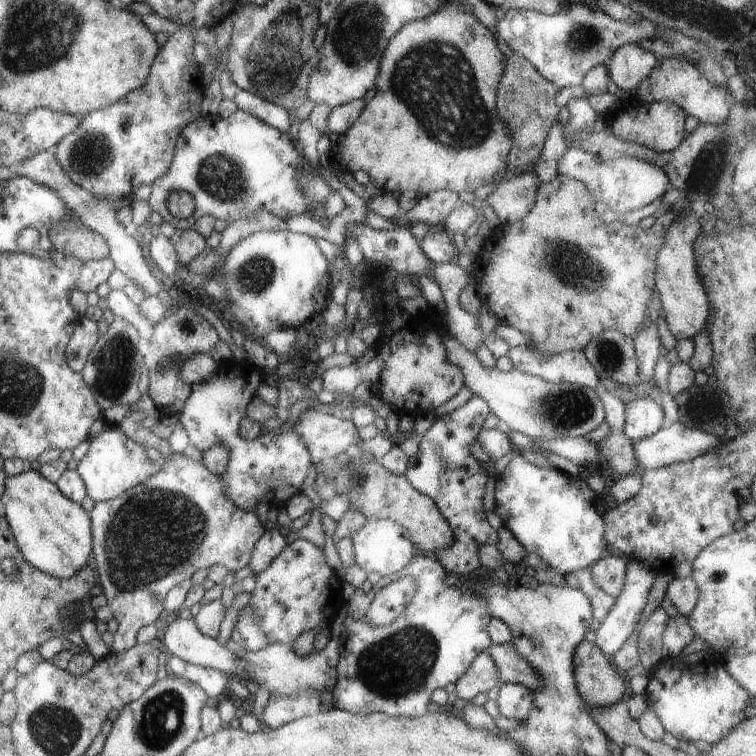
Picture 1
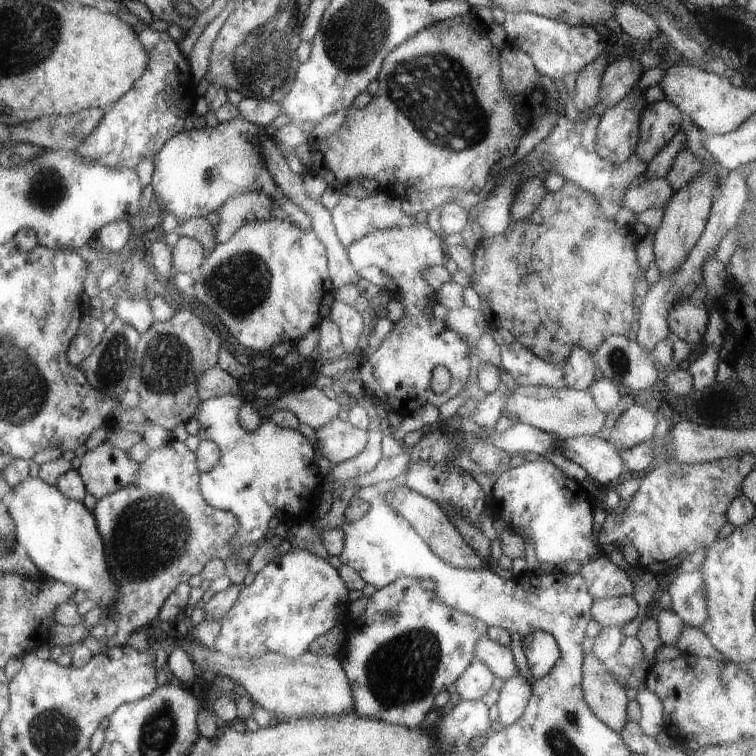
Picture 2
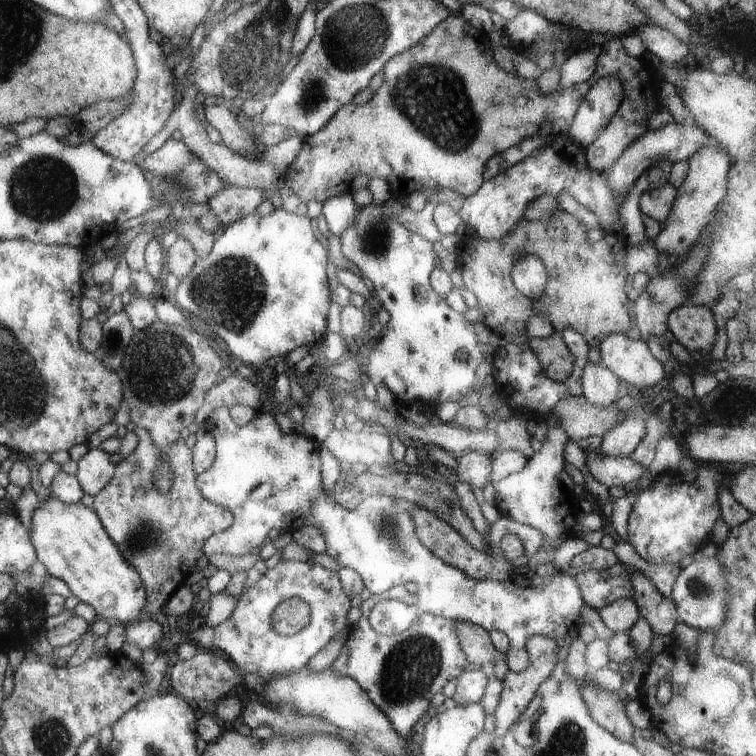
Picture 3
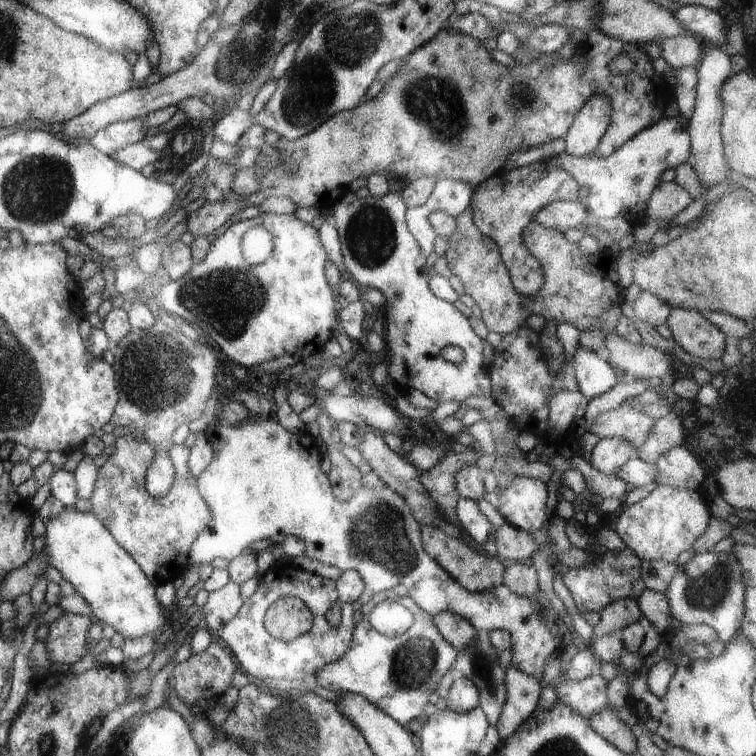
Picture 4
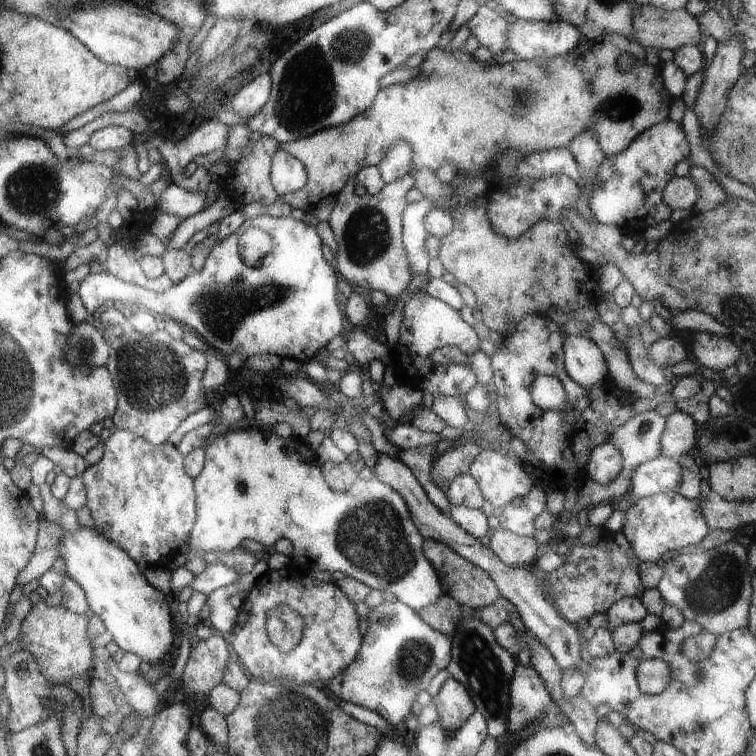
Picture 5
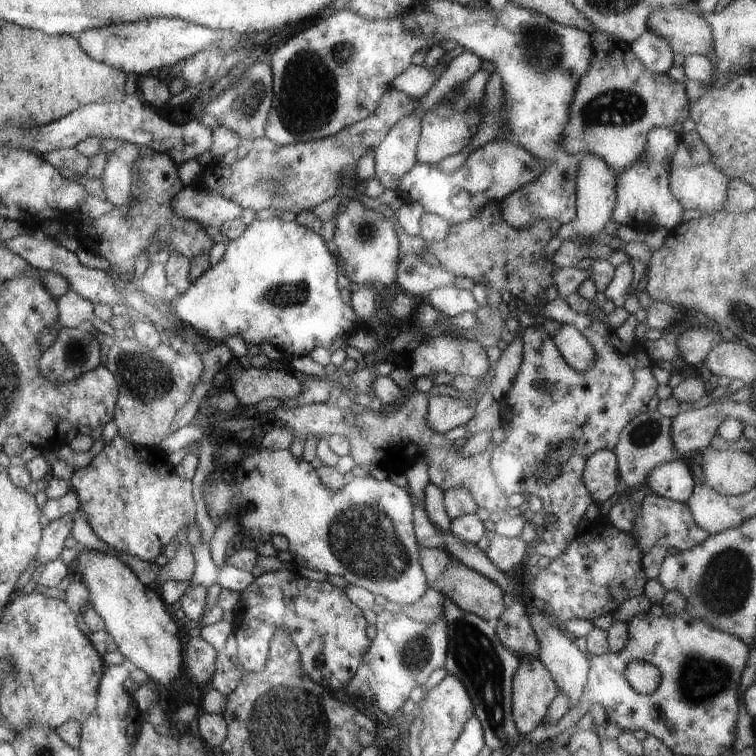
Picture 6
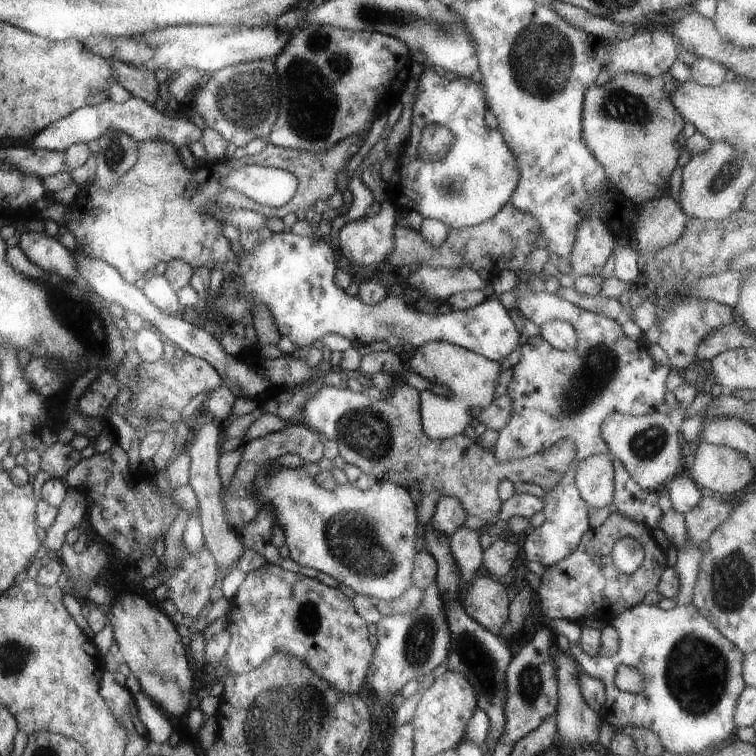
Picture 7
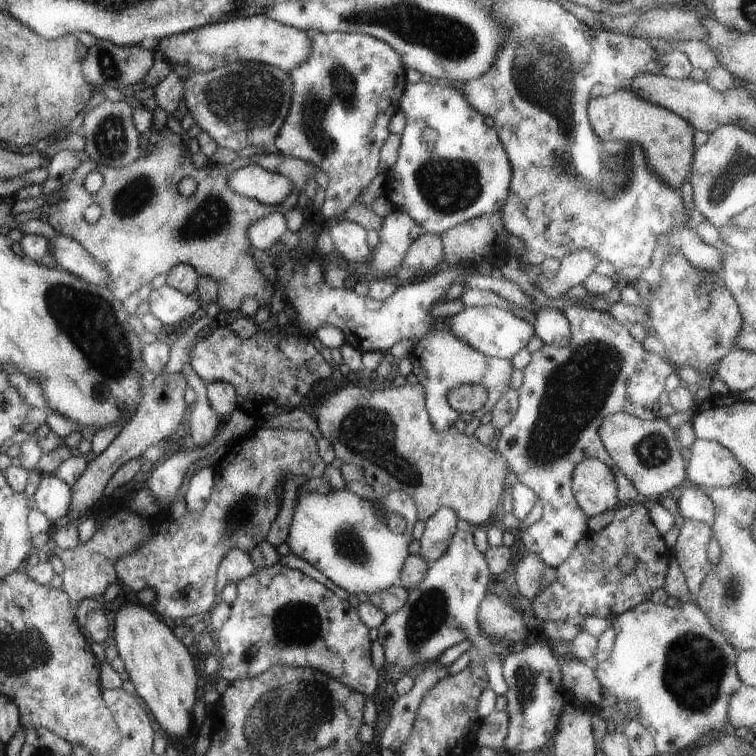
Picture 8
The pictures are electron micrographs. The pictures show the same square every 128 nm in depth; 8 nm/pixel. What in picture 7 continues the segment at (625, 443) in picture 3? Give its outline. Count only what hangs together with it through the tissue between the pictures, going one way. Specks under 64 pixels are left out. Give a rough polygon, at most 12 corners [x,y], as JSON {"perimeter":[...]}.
{"perimeter":[[607,454],[577,464],[573,478],[587,508],[612,506],[617,466]]}

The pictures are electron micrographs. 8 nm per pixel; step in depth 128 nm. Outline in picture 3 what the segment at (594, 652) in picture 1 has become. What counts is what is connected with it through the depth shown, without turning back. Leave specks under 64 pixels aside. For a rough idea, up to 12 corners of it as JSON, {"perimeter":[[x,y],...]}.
{"perimeter":[[580,687],[591,720],[623,742],[633,728],[617,692]]}

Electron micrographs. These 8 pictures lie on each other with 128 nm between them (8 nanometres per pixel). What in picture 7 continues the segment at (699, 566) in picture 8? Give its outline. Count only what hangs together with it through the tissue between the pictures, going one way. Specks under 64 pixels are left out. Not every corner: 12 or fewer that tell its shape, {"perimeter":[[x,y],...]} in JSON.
{"perimeter":[[703,493],[684,512],[677,550],[676,605],[692,602],[702,557],[697,545],[728,516],[726,497]]}

